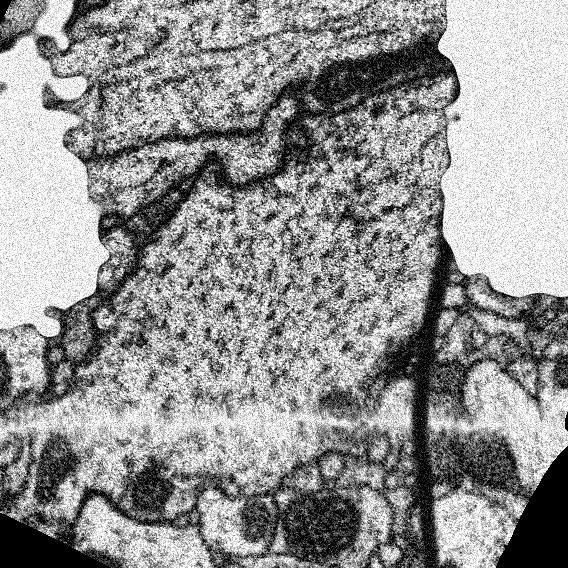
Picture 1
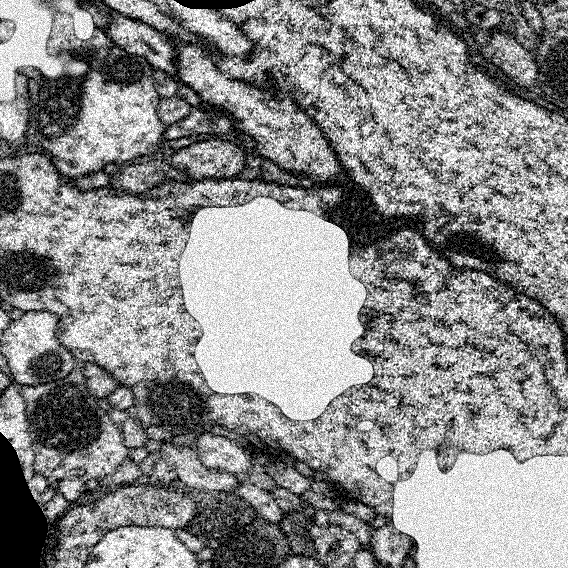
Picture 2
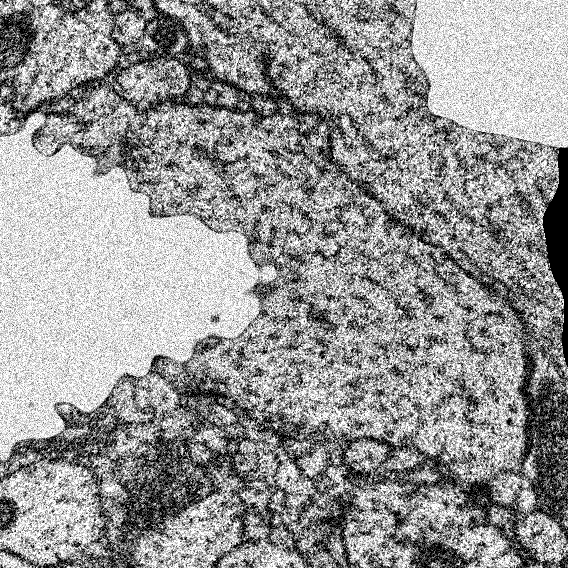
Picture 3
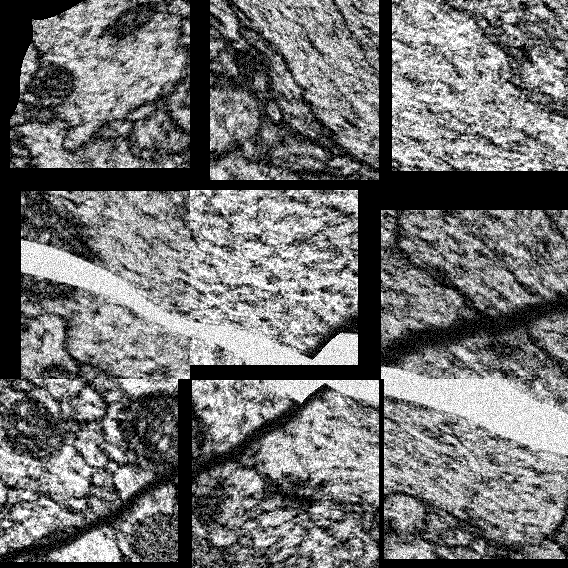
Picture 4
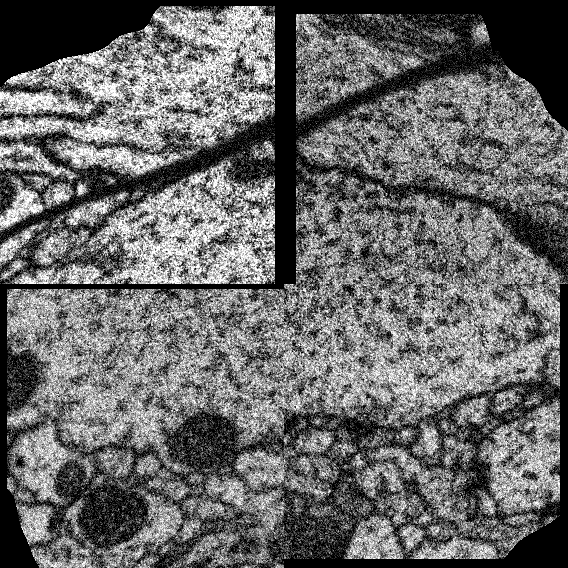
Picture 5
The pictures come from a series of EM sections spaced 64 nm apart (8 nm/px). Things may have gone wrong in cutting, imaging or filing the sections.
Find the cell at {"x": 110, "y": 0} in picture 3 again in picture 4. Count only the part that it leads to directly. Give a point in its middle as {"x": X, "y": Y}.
{"x": 178, "y": 5}

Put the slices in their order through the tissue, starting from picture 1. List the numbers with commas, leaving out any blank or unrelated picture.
1, 2, 5, 3, 4

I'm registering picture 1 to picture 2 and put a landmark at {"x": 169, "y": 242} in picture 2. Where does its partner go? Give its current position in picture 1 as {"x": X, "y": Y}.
{"x": 169, "y": 347}

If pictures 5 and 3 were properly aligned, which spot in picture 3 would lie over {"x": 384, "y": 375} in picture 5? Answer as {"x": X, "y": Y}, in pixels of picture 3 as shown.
{"x": 307, "y": 393}

